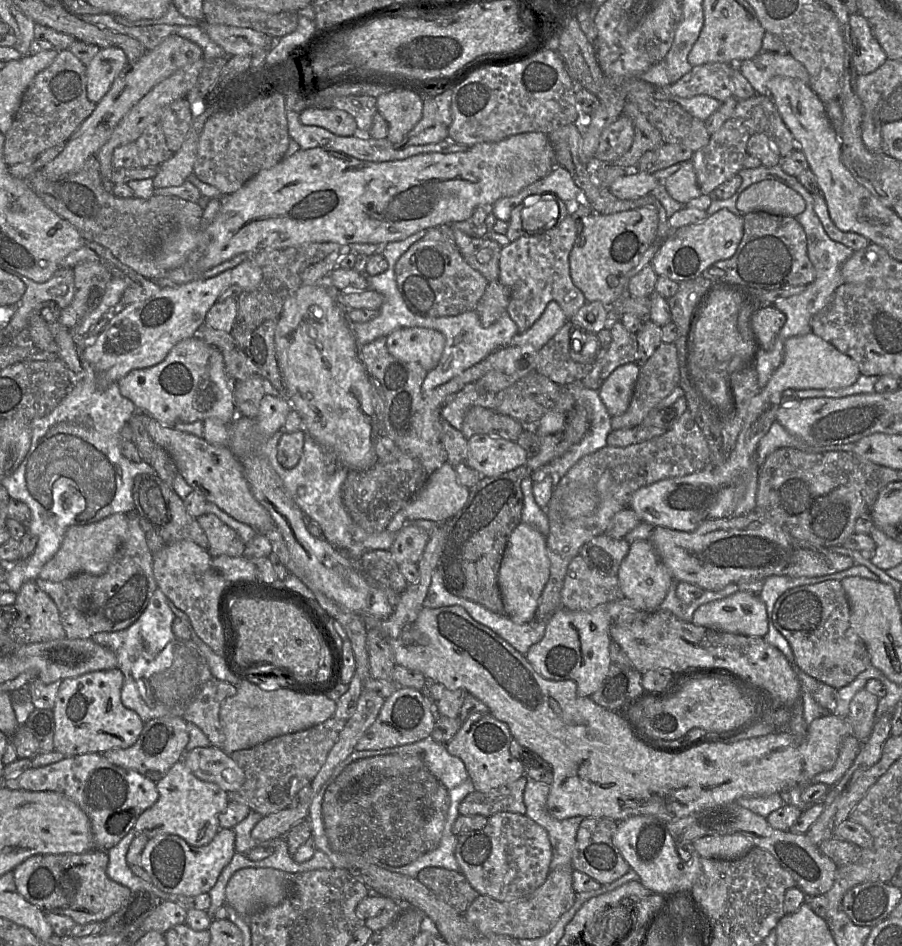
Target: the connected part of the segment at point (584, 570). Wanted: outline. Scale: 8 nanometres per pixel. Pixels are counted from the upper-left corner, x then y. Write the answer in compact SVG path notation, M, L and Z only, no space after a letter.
M578 554L570 562L561 591L561 605L571 611L590 611L597 606L623 598L617 575L602 575Z

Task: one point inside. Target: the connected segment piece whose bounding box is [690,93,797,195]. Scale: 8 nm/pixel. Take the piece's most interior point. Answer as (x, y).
(722, 158)

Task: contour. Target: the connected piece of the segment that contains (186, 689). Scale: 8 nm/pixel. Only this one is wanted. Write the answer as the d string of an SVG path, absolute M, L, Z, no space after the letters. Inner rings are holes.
M157 587L146 609L129 627L115 632L98 632L90 637L95 643L115 653L116 668L124 677L122 704L136 712L144 724L156 718L182 717L202 686L212 678L205 659L193 641L180 640L173 633L175 618L166 603L166 596ZM140 679L146 687L145 701L138 692L137 682Z

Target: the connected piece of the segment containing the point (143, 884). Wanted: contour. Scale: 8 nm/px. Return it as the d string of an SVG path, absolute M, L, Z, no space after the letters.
M133 828L120 840L117 845L106 851L109 857L107 875L114 882L129 888L131 892L145 890L154 893L162 901L174 901L176 903L176 898L179 895L172 895L163 892L152 882L142 880L130 870L126 861L126 856L130 844L135 837L136 833Z

